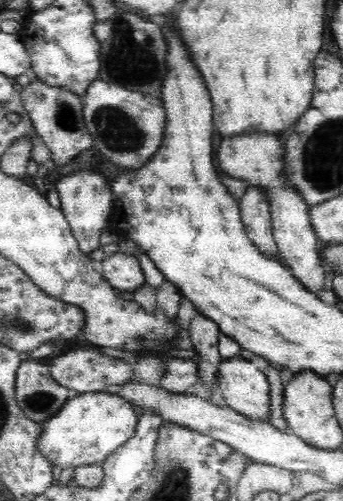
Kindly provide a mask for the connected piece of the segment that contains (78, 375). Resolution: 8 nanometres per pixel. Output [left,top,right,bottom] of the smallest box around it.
[48,349,133,394]

